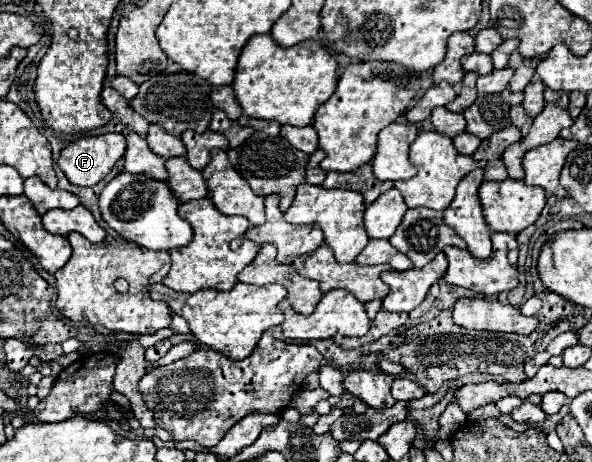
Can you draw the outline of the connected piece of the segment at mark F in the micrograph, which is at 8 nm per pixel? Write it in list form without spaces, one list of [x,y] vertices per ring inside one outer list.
[[[122,133],[82,137],[62,149],[58,167],[66,179],[78,187],[92,187],[102,181],[126,151]]]

